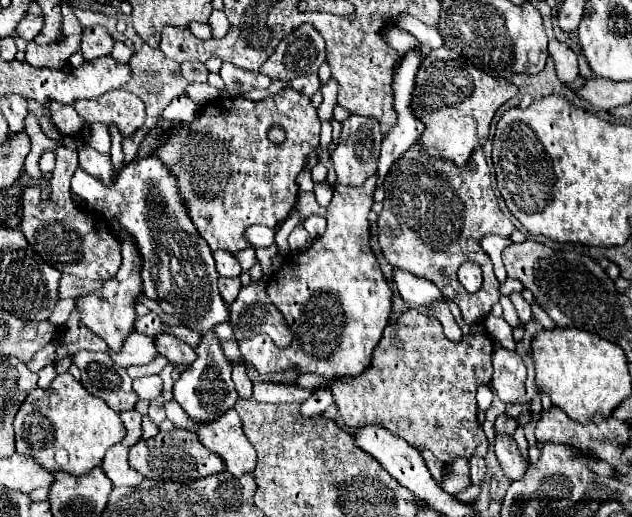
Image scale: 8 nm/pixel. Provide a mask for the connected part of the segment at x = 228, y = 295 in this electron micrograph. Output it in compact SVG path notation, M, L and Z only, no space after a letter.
M239 277L219 281L219 291L221 291L223 301L227 301L227 305L231 305L231 303L237 299L239 289L241 289L241 281L239 281Z

